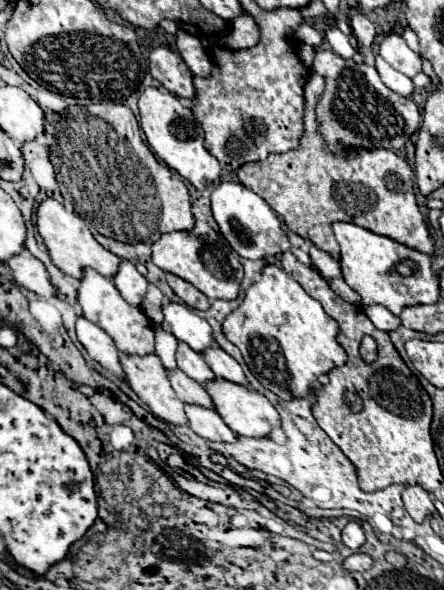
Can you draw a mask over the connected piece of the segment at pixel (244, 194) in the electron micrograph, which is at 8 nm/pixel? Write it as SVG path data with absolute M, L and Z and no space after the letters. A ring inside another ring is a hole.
M223 181L219 183L211 193L211 209L213 217L221 229L221 235L227 239L227 243L237 251L243 259L273 259L275 255L283 251L295 251L297 257L303 253L299 249L293 249L281 231L279 217L271 211L271 207L251 189L237 181Z

